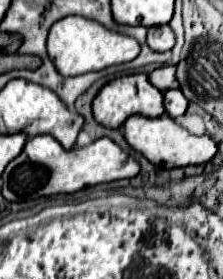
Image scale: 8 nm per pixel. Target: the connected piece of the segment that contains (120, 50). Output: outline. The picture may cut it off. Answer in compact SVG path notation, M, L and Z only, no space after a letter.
M63 17L53 23L49 31L47 53L61 75L83 75L135 59L139 55L139 43L133 37L105 29L97 21L85 17Z

